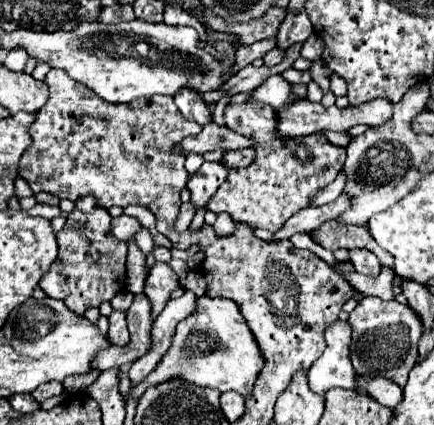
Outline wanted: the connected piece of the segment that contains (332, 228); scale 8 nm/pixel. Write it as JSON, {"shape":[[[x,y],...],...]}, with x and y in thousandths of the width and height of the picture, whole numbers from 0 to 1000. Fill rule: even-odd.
{"shape":[[[758,520],[758,525],[744,525],[735,539],[721,544],[721,562],[758,586],[758,591],[776,591],[786,581],[795,586],[850,586],[869,600],[869,609],[906,633],[906,609],[901,600],[892,600],[892,591],[882,591],[864,562],[855,562],[855,548],[850,548],[850,534],[836,529],[836,534],[800,534],[800,525],[781,525],[781,520]]]}

